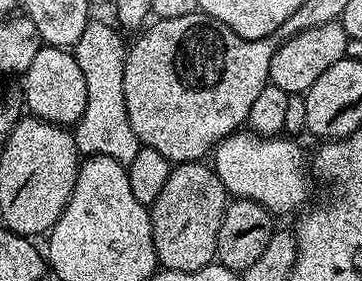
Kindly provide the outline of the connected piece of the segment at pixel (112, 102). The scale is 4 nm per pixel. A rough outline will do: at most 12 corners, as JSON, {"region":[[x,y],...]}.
{"region":[[88,20],[73,47],[89,99],[74,126],[87,157],[127,167],[140,143],[123,98],[125,41]]}

